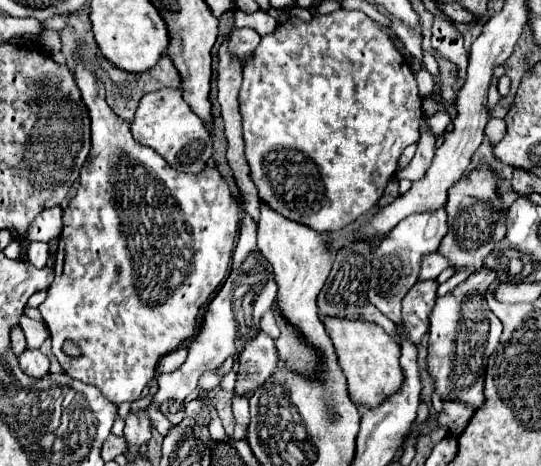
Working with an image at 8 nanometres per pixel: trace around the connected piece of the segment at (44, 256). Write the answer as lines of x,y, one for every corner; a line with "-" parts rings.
30,243
26,257
34,267
38,267
38,269
44,267
48,261
48,245
46,243

